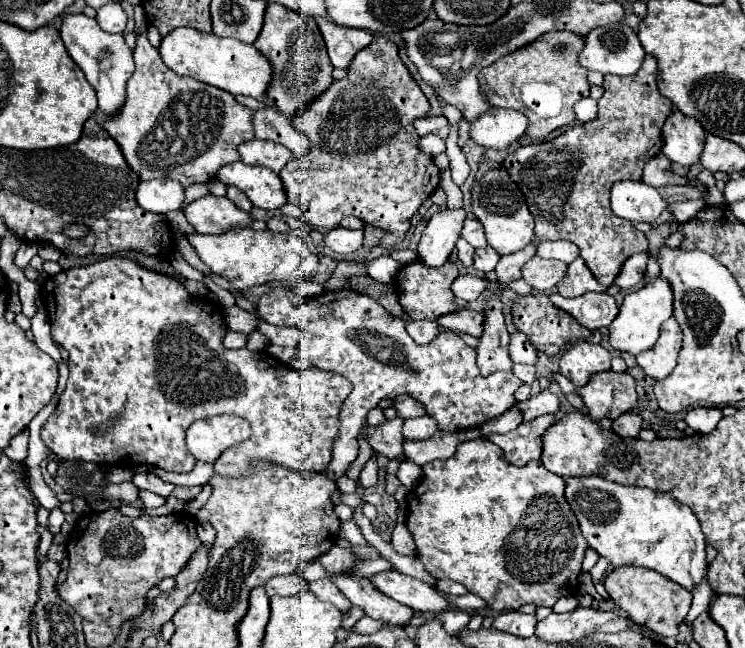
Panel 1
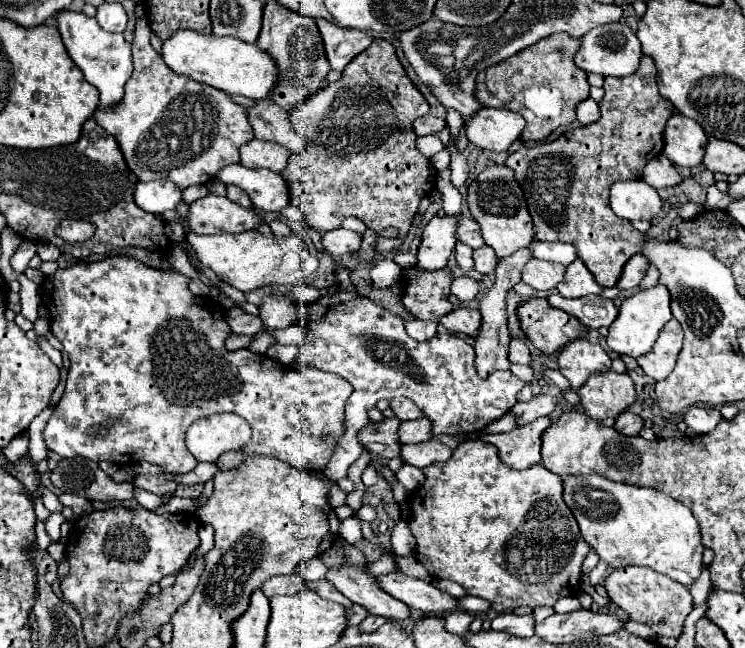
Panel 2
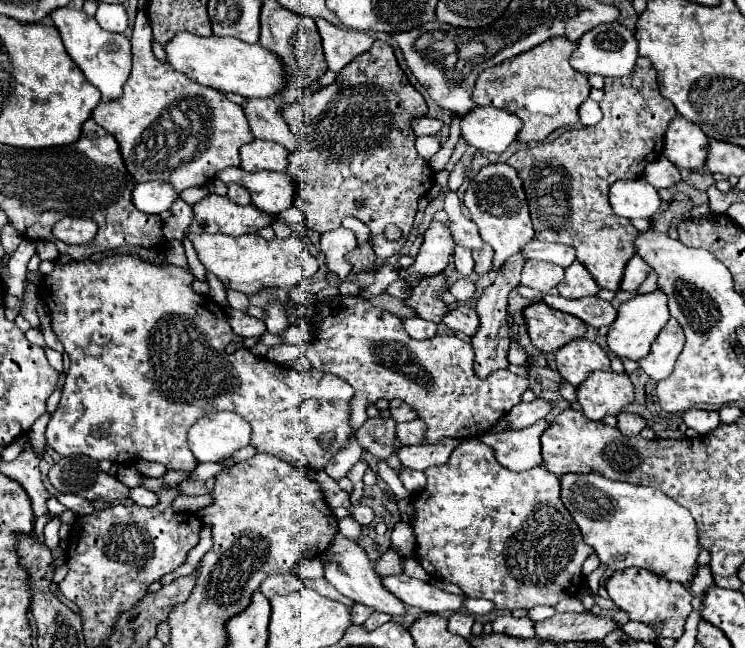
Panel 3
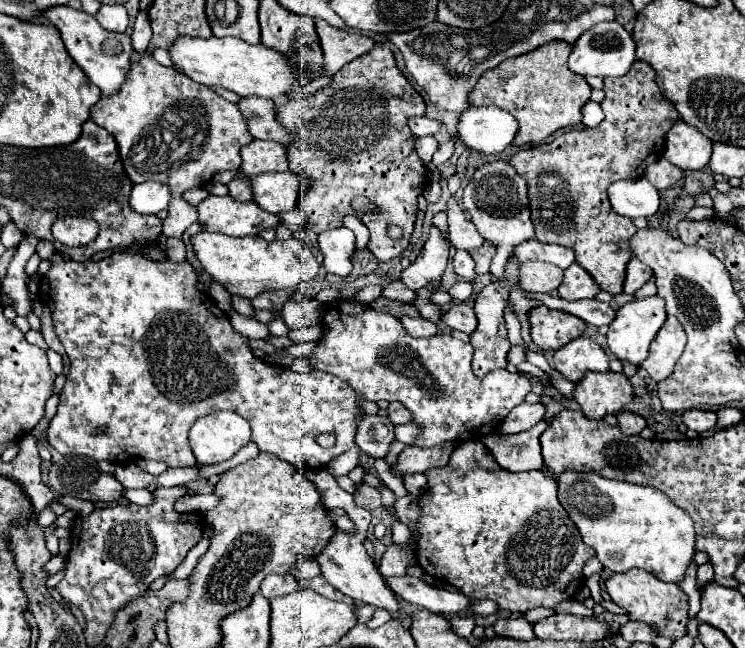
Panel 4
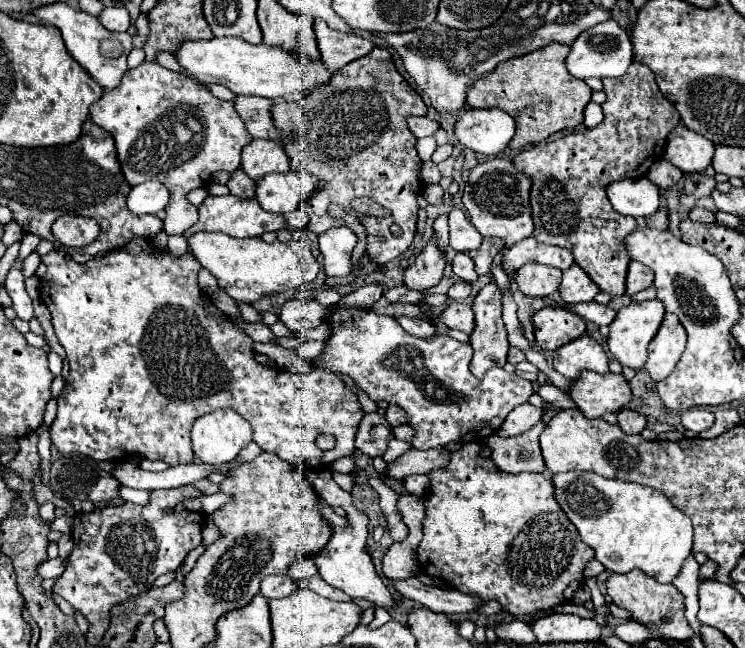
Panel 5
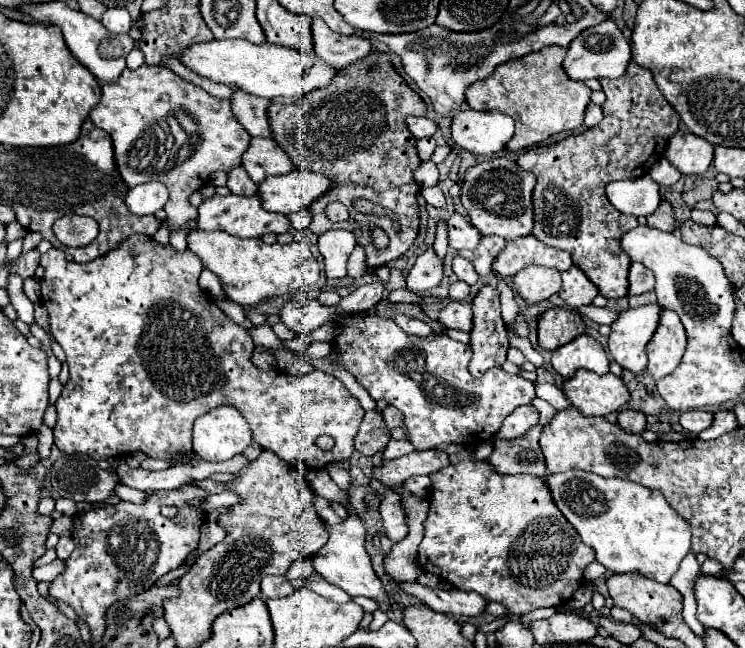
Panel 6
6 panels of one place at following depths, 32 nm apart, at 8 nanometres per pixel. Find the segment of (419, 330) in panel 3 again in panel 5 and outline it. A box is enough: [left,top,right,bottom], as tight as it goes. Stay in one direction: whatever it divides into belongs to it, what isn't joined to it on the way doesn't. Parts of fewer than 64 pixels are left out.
[396,316,436,336]

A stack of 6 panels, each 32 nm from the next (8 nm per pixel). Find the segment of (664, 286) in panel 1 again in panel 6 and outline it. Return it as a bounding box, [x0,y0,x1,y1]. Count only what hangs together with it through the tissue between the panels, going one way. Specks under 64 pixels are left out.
[608,302,662,374]

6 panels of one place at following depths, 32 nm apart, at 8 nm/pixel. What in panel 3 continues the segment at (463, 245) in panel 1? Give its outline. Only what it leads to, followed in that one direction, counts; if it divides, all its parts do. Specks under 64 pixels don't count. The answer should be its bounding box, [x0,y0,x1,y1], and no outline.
[454,248,474,278]

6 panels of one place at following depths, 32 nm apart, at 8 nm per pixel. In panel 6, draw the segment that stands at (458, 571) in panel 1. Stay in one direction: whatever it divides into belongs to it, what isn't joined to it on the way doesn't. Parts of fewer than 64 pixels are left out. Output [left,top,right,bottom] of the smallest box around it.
[418,446,594,616]

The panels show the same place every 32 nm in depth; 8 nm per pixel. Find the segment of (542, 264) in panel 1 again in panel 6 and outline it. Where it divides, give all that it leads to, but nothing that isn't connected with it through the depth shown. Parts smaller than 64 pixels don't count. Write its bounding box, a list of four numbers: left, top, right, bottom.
[512,266,562,306]

